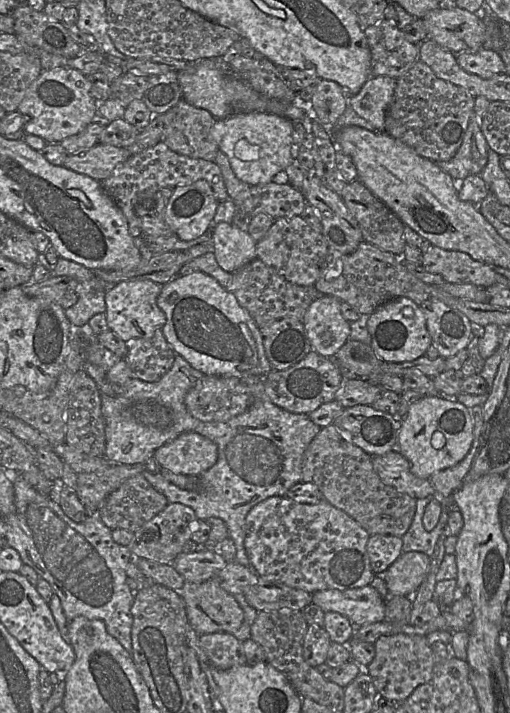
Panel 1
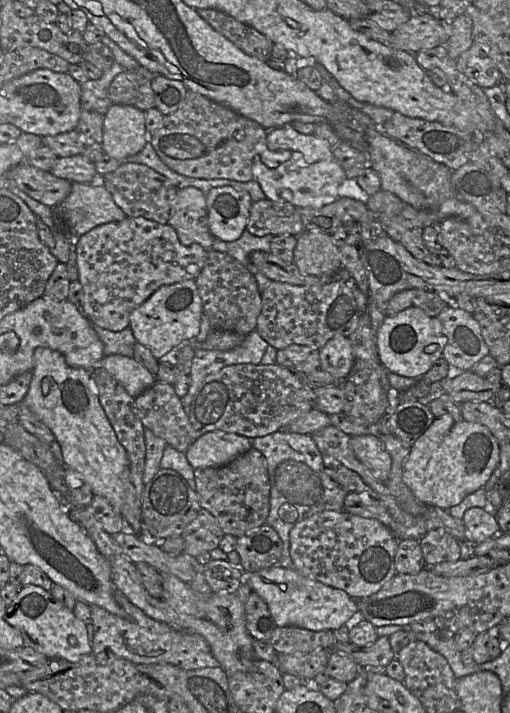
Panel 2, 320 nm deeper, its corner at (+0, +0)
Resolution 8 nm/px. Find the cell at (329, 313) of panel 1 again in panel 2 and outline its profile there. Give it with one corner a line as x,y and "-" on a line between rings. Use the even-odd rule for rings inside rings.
336,336
319,349
320,368
343,381
354,364
354,351
348,337

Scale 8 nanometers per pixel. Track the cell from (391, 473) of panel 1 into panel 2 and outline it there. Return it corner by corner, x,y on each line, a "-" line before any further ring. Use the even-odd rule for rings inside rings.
379,435
351,436
350,446
356,458
370,471
372,476
381,482
386,482
392,460

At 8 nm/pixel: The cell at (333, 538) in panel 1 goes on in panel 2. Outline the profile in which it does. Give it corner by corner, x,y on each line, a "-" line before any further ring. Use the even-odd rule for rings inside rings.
326,510
298,522
289,534
292,567
302,575
344,590
358,600
378,592
395,574
397,537
373,518

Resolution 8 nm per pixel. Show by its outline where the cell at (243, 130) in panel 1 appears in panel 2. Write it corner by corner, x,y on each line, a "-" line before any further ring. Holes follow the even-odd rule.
284,125
267,131
266,145
268,150
291,151
291,157
276,167
264,164
261,153
255,155
252,165
253,179
261,186
266,199
296,208
321,208
340,198
338,189
346,175
327,140
314,134
301,134
291,125

